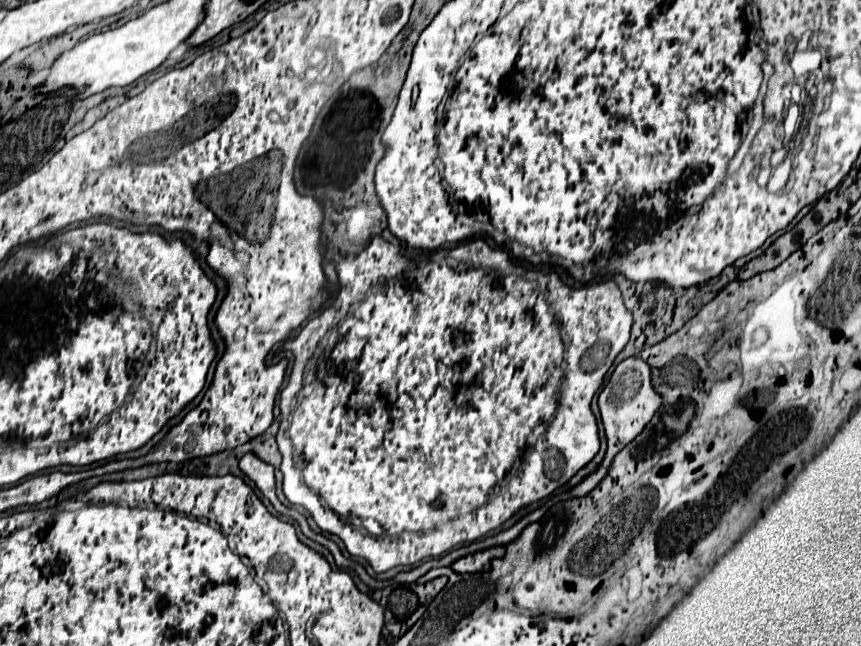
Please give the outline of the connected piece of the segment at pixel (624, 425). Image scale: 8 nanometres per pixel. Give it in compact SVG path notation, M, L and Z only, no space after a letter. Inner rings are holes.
M629 357L629 359L621 361L621 363L615 367L615 371L613 371L609 383L605 385L605 389L599 393L599 409L601 409L601 419L603 419L603 427L605 427L605 435L607 435L607 453L605 453L603 461L599 463L599 467L597 467L587 479L583 479L579 485L575 485L573 489L560 493L559 496L556 495L549 498L548 502L523 516L511 528L501 531L494 536L484 538L479 543L476 543L476 545L478 545L477 551L497 545L507 545L518 537L525 525L542 519L543 515L559 501L565 501L567 497L581 497L581 495L587 495L591 489L595 489L595 485L605 477L605 473L607 473L607 469L609 469L613 457L615 457L629 441L633 441L633 439L643 431L643 427L651 421L653 413L659 409L659 405L661 405L661 397L659 397L659 395L655 393L655 389L651 387L649 365L647 365L645 361L641 361L641 359L637 359L637 357Z

